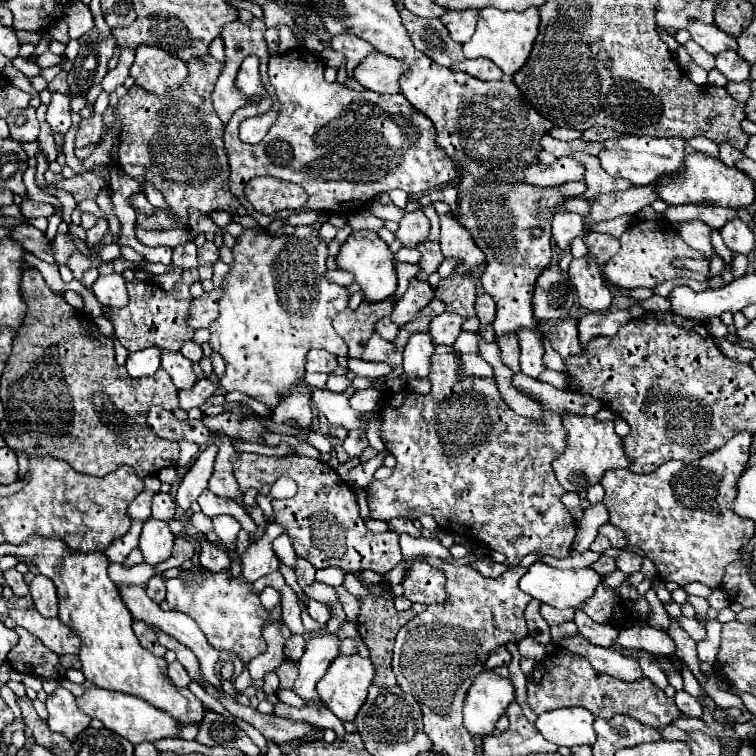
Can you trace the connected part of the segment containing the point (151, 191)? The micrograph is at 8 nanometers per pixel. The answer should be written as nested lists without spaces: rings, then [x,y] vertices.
[[[145,184],[143,186],[143,190],[145,190],[145,196],[147,196],[147,200],[155,206],[155,208],[161,208],[161,210],[169,210],[169,206],[167,206],[167,202],[163,200],[163,196],[161,196],[161,192],[159,190],[155,190],[151,184]]]

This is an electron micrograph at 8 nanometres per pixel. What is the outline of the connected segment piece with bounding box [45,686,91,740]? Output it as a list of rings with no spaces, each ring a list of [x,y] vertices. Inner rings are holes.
[[[61,686],[53,694],[49,694],[45,704],[49,712],[49,728],[67,736],[69,740],[75,740],[77,734],[81,734],[91,722],[89,714],[81,714],[81,710],[77,710],[77,698]]]

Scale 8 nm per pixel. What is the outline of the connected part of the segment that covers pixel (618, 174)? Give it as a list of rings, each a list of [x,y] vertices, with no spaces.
[[[621,134],[611,140],[601,142],[601,154],[597,156],[601,160],[601,166],[607,170],[607,174],[615,178],[625,178],[635,186],[645,186],[655,182],[661,174],[671,174],[683,168],[683,140],[681,138],[651,138],[651,136],[629,136]]]

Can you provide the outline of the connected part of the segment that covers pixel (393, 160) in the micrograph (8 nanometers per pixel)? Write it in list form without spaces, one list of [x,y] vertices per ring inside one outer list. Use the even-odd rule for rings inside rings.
[[[307,48],[273,56],[269,60],[269,84],[275,88],[281,108],[265,138],[259,144],[245,144],[239,140],[239,130],[231,120],[225,126],[223,142],[231,166],[229,188],[263,228],[267,228],[273,218],[284,219],[293,212],[284,210],[263,216],[253,210],[243,190],[255,176],[275,176],[303,186],[309,200],[301,212],[317,210],[337,214],[347,214],[341,212],[341,208],[361,208],[373,200],[373,196],[393,188],[415,196],[459,178],[461,166],[437,146],[433,122],[419,110],[413,110],[403,94],[357,92],[339,82],[329,84],[323,80],[323,70],[325,62]]]

